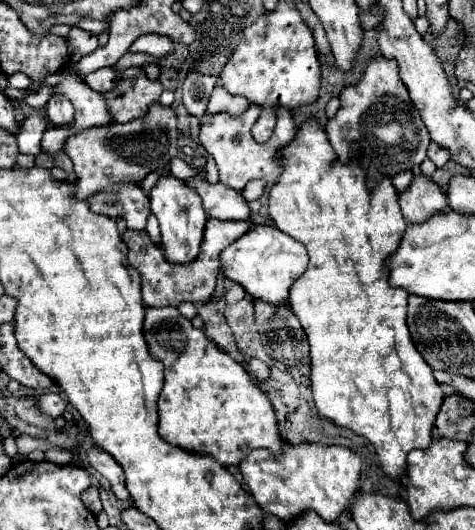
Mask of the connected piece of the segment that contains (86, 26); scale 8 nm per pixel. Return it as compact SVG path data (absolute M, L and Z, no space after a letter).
M84 17L84 19L80 19L80 21L76 23L76 27L80 27L80 29L84 29L84 31L90 31L90 33L98 35L100 31L106 31L106 29L108 29L108 23L106 23L106 21L96 21L96 19Z

